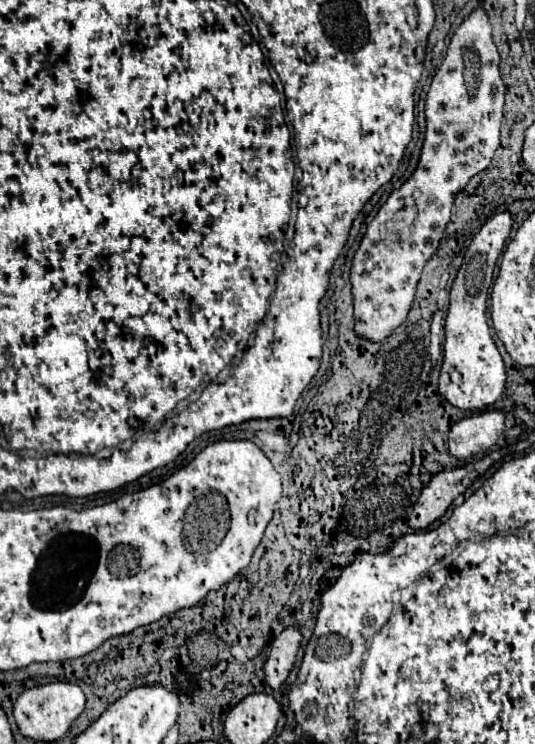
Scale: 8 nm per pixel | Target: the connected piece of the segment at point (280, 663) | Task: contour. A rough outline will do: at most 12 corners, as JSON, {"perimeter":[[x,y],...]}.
{"perimeter":[[299,626],[273,640],[263,666],[267,684],[277,690],[289,676],[301,640]]}

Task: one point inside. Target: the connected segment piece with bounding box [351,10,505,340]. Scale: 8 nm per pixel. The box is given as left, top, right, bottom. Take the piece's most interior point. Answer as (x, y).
(464, 106)

